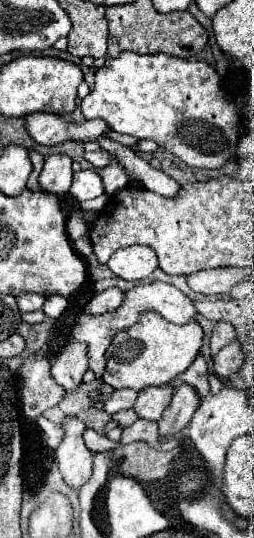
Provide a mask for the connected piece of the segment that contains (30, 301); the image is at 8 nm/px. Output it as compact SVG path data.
M23 294L23 296L17 298L17 304L19 304L19 310L21 312L41 310L43 308L43 302L45 302L45 298L39 296L39 294Z

